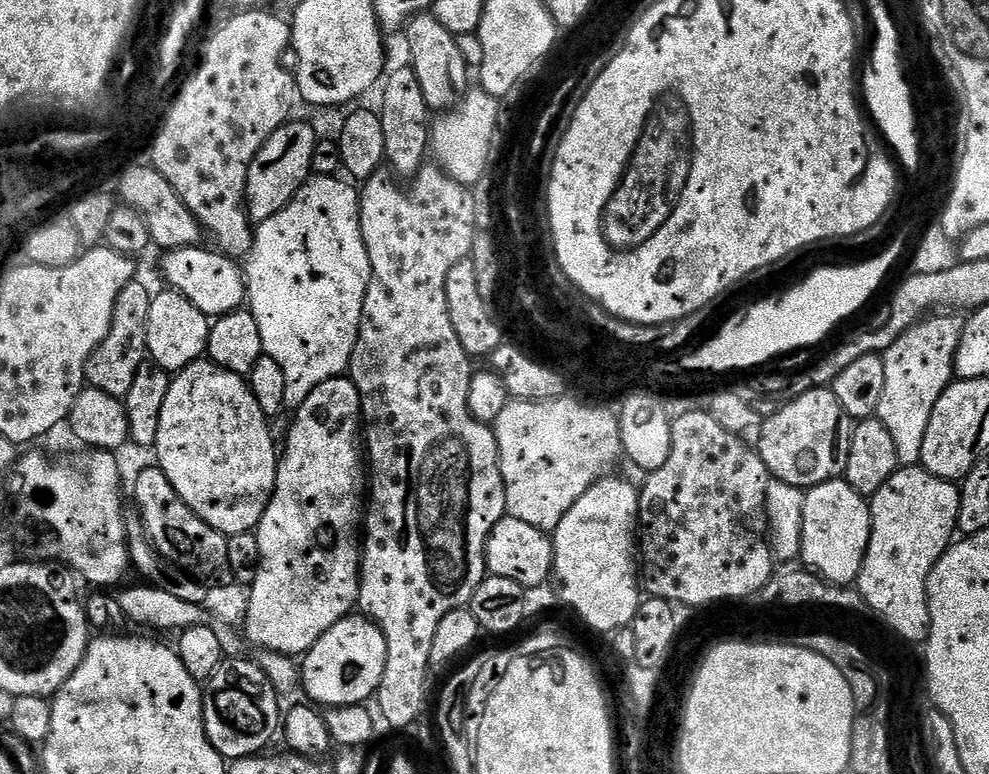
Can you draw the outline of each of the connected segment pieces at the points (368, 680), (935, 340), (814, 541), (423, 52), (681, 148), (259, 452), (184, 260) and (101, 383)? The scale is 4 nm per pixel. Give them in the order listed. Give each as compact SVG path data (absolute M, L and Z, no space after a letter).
M360 614L345 616L314 646L305 652L302 657L302 692L308 696L307 699L316 706L327 706L328 708L344 708L348 704L364 704L371 701L376 695L378 686L382 682L382 670L386 670L386 638L382 630L371 620Z
M929 314L923 320L919 320L913 328L903 332L898 342L894 342L894 346L890 346L882 354L886 366L886 386L882 389L882 402L878 402L875 419L880 420L882 426L886 426L886 431L890 433L901 465L920 464L922 442L926 439L926 426L930 426L930 414L934 414L938 398L942 398L942 394L954 379L956 355L962 342L965 323L965 317L960 314Z
M843 478L827 480L818 486L804 492L802 506L802 542L800 543L799 559L817 576L823 578L829 585L848 586L859 577L862 562L868 553L870 530L872 529L872 510L869 501L854 490Z
M431 14L411 17L406 25L407 32L408 52L412 55L410 67L414 74L418 74L418 83L422 86L422 94L429 109L436 114L452 111L470 90L470 69L466 58L462 58L462 50L458 50L456 36L446 30L446 27L438 22L438 18Z
M647 120L642 126L640 141L636 143L632 159L628 161L616 191L608 197L608 205L604 208L604 237L606 246L612 248L612 255L630 258L633 254L648 249L648 244L655 241L656 236L675 218L682 202L686 201L691 192L696 169L694 151L699 138L693 130L694 122L691 120Z
M207 358L194 361L172 376L170 391L162 405L162 418L158 421L155 463L170 478L170 486L178 490L182 502L223 536L253 531L276 488L278 444L272 441L268 424L269 417L258 406L258 398L254 398L245 377L227 372Z
M204 247L173 248L165 255L168 257L164 260L164 276L172 283L169 285L209 318L241 311L246 304L246 281L241 265L219 250Z
M130 283L122 290L122 294L118 294L118 302L114 302L114 318L110 322L110 330L106 338L100 340L100 345L94 350L94 354L90 354L84 367L87 387L102 390L119 400L123 400L126 394L130 394L130 385L134 383L134 378L138 374L138 366L142 366L144 361L149 359L146 326L150 322L150 302L153 293L148 292L147 286L140 283Z

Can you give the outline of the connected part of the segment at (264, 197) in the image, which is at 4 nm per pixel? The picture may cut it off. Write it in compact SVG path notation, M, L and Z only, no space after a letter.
M289 122L279 128L258 150L248 168L244 202L248 206L248 219L259 222L278 214L294 198L294 194L313 175L312 159L318 133L308 124Z

